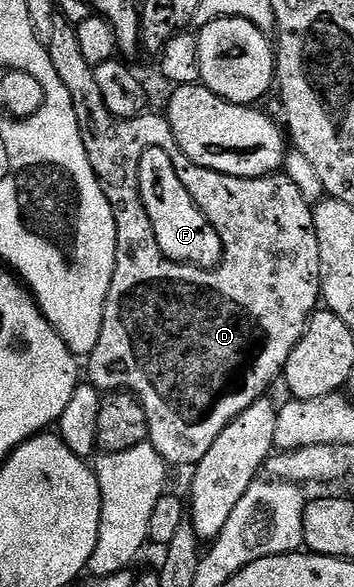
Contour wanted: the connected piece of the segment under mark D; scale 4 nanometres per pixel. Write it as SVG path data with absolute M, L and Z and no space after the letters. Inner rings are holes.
M58 17L55 21L55 30L51 36L51 41L48 43L49 56L51 57L51 65L55 65L55 73L59 73L59 81L63 81L63 85L67 85L67 93L71 93L73 98L73 104L75 105L75 117L79 117L79 129L81 130L81 136L83 137L83 145L87 149L87 157L91 161L91 169L95 169L95 177L99 181L99 185L103 189L103 193L107 197L107 201L112 207L112 213L115 217L116 223L116 267L115 273L112 275L111 289L107 293L107 305L105 306L105 312L103 313L103 329L95 337L97 343L93 347L93 352L89 355L89 375L87 375L88 382L92 383L98 391L102 393L108 393L110 391L129 391L132 395L135 395L137 399L143 405L143 409L147 413L147 421L149 422L149 442L153 444L153 448L165 458L166 464L173 465L178 463L181 467L186 469L192 468L199 461L203 461L203 457L207 457L207 452L210 451L211 445L215 445L215 441L219 437L219 433L223 433L223 429L227 429L227 425L231 421L235 421L235 417L239 417L239 413L243 413L243 409L247 409L257 399L262 398L266 394L265 391L273 382L282 378L285 366L287 365L291 353L295 349L295 345L299 341L299 337L303 337L305 332L305 326L309 324L309 317L314 311L318 310L319 300L321 299L321 262L319 261L319 241L317 240L317 230L315 229L315 221L313 220L313 207L310 203L305 200L303 193L299 193L299 185L295 185L295 181L291 181L288 175L284 173L274 173L271 175L264 175L258 179L244 179L243 177L231 177L229 174L217 173L215 170L209 170L205 166L196 165L195 161L191 161L185 153L183 153L180 145L177 143L177 137L174 134L174 130L171 129L170 121L168 116L164 114L153 115L154 113L146 113L135 117L134 119L117 119L113 116L107 108L103 105L103 97L99 93L99 85L95 81L95 73L93 67L87 65L87 60L83 57L81 46L79 46L79 37L77 36L77 29L73 27L64 18ZM149 147L157 147L167 152L168 156L171 157L171 161L174 162L175 173L179 176L179 181L182 181L183 185L186 186L187 191L190 193L192 199L197 205L199 205L201 212L211 221L213 228L219 233L221 244L225 250L225 255L221 258L221 263L218 267L212 269L206 269L204 267L191 267L187 263L179 263L171 261L165 254L159 249L158 242L155 239L155 231L151 226L151 219L147 214L146 206L143 205L142 194L139 192L139 161L142 160L143 153Z

